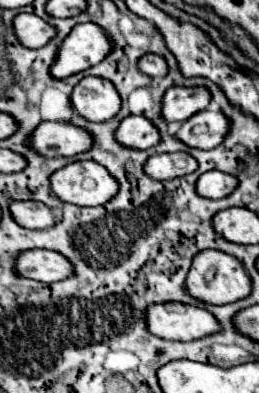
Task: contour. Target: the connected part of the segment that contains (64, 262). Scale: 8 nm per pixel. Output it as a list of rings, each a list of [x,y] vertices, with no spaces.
[[[32,249],[20,253],[16,269],[20,275],[44,283],[56,283],[72,277],[74,273],[70,259],[66,259],[62,253],[48,249]]]

